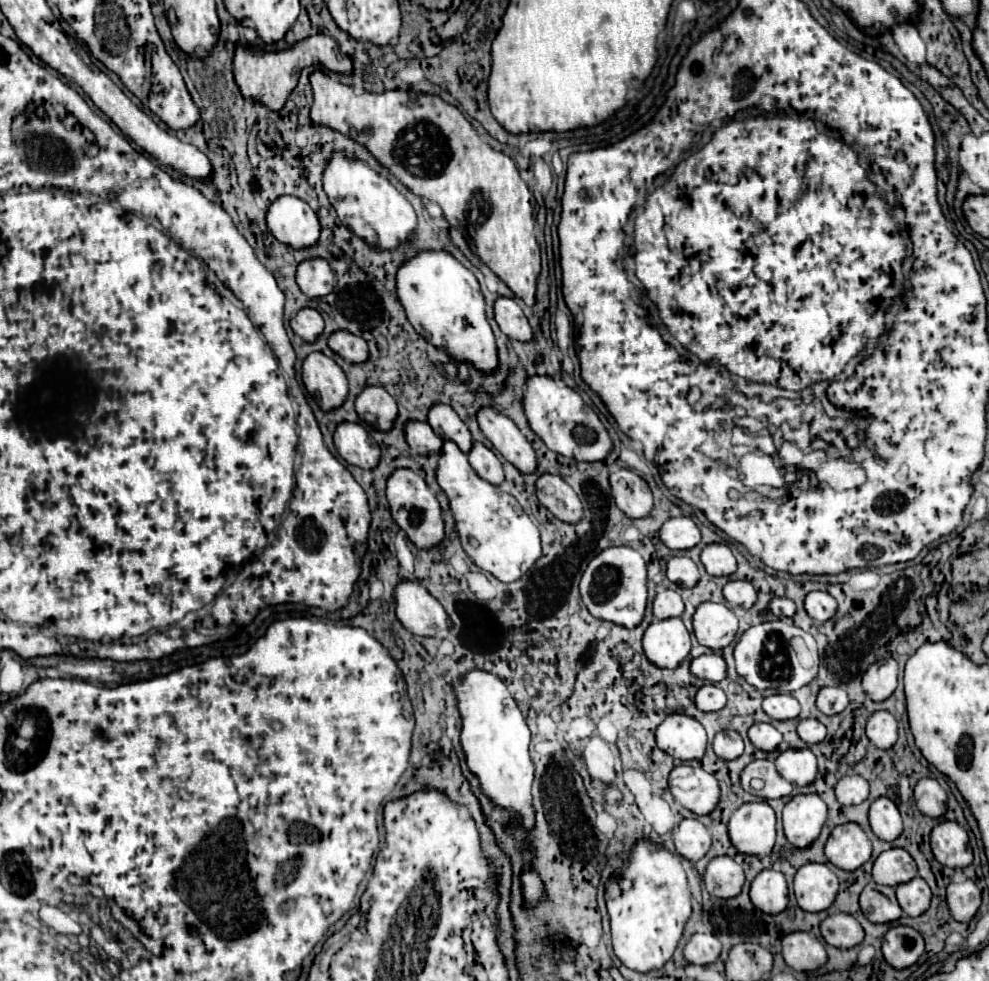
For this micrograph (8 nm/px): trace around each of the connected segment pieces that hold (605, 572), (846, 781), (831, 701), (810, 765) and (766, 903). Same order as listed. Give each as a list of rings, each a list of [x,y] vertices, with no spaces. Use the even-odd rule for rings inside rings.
[[[607,547],[601,551],[583,573],[581,599],[593,617],[627,629],[637,627],[647,607],[647,569],[643,557],[631,547]]]
[[[847,773],[835,787],[837,801],[843,805],[859,805],[869,797],[869,783],[855,773]]]
[[[823,687],[817,697],[817,709],[825,715],[837,715],[849,705],[849,697],[841,687]]]
[[[787,749],[775,759],[777,771],[793,785],[811,785],[817,777],[817,759],[809,749]]]
[[[761,871],[755,881],[751,883],[751,901],[757,909],[761,909],[763,913],[781,913],[785,911],[789,899],[789,891],[787,891],[787,883],[785,877],[779,871]]]

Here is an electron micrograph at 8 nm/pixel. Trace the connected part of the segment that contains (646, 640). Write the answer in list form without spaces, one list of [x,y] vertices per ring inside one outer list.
[[[671,617],[671,619],[663,619],[663,621],[653,619],[643,635],[643,653],[655,667],[675,669],[689,655],[689,651],[691,651],[691,637],[679,617]]]

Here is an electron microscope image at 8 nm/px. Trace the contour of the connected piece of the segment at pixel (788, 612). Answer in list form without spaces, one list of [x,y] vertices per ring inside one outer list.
[[[775,597],[769,603],[769,609],[775,617],[793,617],[795,615],[795,603],[787,597]]]

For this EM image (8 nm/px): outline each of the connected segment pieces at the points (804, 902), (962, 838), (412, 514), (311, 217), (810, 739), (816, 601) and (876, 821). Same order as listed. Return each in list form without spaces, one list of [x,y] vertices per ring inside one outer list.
[[[809,863],[797,871],[793,889],[799,907],[815,913],[833,905],[839,891],[839,881],[827,865]]]
[[[941,821],[931,831],[931,849],[935,859],[953,869],[965,869],[973,863],[967,831],[955,821]]]
[[[397,469],[387,481],[387,501],[395,523],[405,531],[405,535],[415,543],[417,549],[437,547],[445,539],[445,523],[441,517],[441,505],[437,497],[429,491],[427,483],[411,469]]]
[[[283,195],[273,201],[267,213],[267,227],[275,239],[293,249],[315,245],[321,233],[317,213],[303,199],[291,195]]]
[[[801,719],[797,725],[797,733],[807,745],[813,745],[813,743],[821,743],[825,739],[827,729],[817,719]]]
[[[813,591],[805,599],[805,611],[815,621],[823,623],[823,621],[827,621],[827,619],[831,619],[835,615],[837,601],[829,593],[825,593],[825,591]]]
[[[879,797],[877,801],[871,803],[871,807],[869,807],[869,821],[871,821],[873,833],[881,841],[889,841],[891,843],[903,831],[903,821],[901,821],[899,809],[887,797]]]

